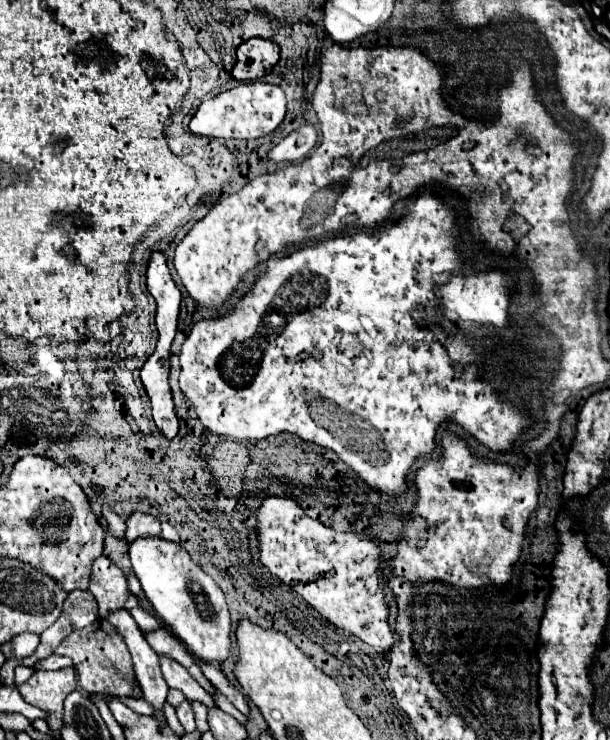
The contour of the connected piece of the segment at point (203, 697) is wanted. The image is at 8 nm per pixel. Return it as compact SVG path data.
M158 655L160 659L160 669L162 669L162 675L168 683L170 689L178 689L186 695L186 699L194 699L194 701L202 701L206 707L214 707L210 695L190 677L190 673L174 659L166 657L166 655Z

